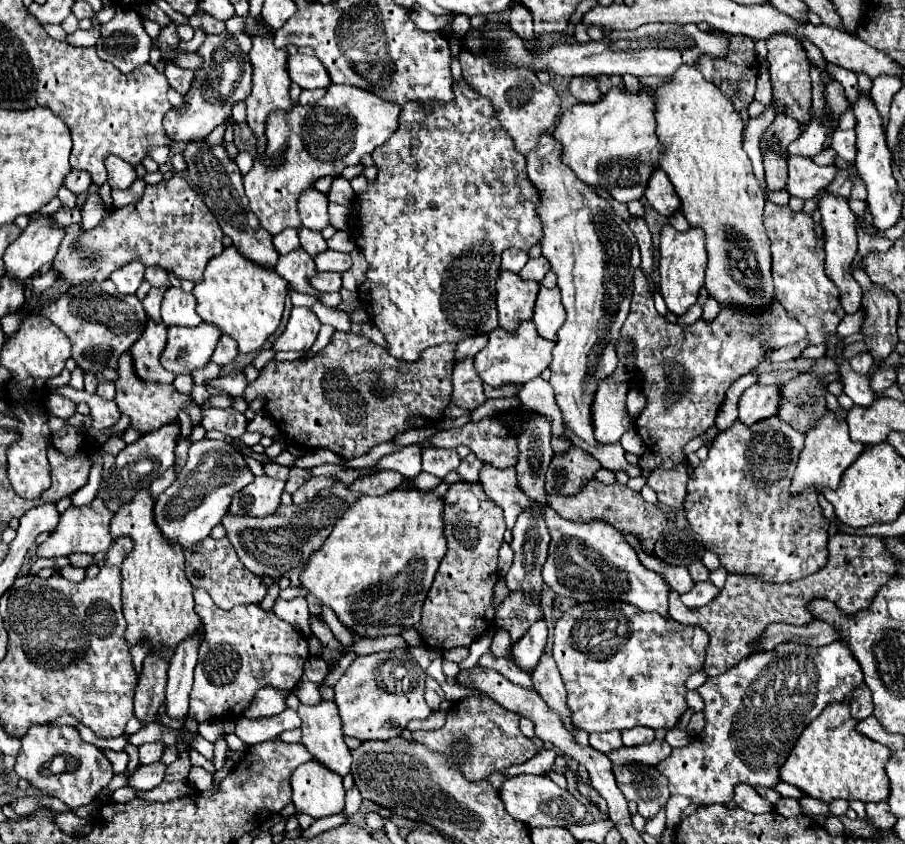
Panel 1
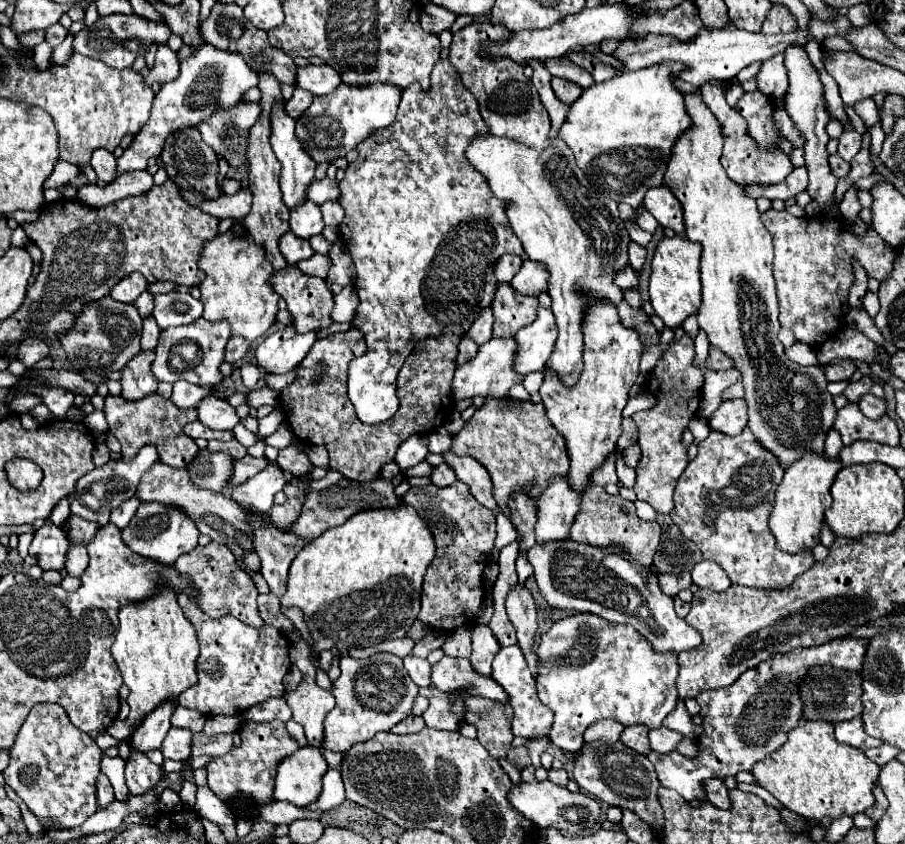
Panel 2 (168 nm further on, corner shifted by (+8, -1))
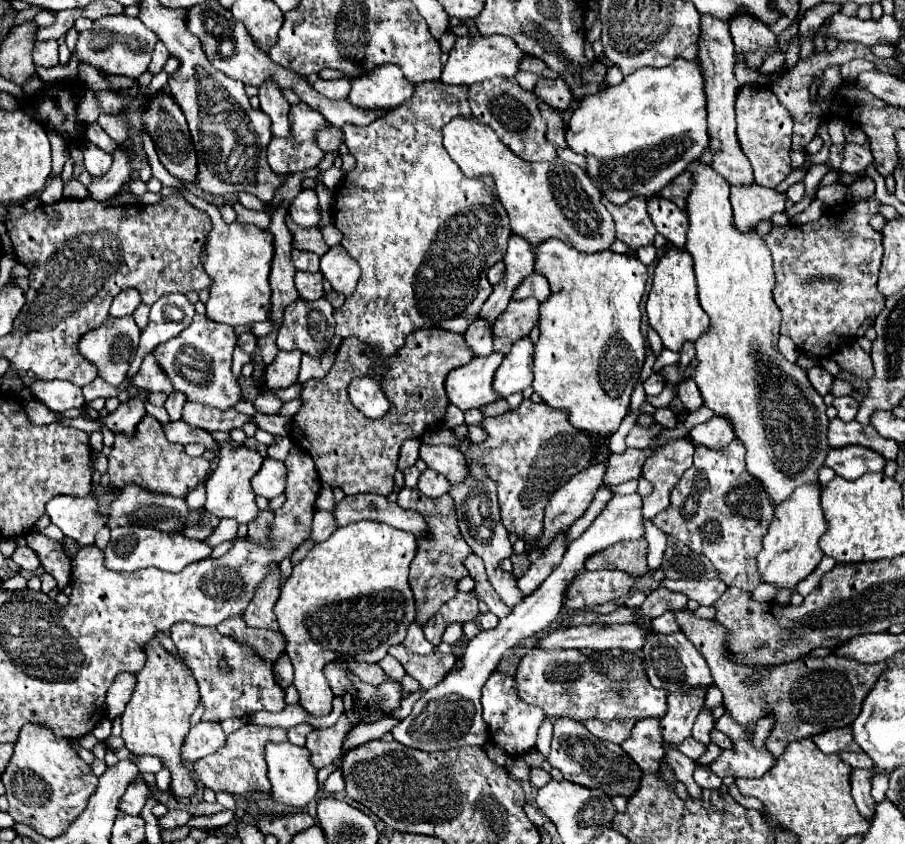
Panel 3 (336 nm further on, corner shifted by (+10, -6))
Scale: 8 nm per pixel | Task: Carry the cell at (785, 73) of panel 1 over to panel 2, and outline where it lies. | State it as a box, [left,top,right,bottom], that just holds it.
[762,3,798,33]

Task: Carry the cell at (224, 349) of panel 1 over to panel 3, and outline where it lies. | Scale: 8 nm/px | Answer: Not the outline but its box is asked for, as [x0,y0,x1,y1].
[238,332,256,354]

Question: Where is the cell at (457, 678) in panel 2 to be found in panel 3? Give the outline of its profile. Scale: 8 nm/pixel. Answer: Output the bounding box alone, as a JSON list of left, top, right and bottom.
[390,646,456,690]

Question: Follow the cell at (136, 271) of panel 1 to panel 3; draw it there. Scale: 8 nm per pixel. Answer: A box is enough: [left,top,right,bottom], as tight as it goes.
[110,288,140,316]

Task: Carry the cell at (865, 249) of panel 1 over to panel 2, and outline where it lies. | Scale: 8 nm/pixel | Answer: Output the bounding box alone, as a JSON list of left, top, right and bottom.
[863,290,880,319]

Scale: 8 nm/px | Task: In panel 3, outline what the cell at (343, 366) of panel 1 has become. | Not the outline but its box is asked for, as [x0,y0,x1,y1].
[290,328,474,496]

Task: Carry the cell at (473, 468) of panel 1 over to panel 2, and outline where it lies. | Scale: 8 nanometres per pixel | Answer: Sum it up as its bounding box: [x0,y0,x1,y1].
[430,463,456,487]

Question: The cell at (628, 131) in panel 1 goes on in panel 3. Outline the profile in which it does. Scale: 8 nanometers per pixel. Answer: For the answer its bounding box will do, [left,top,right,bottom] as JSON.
[566,60,710,206]

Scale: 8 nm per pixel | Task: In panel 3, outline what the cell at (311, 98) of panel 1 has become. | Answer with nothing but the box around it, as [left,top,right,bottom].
[267,104,326,174]

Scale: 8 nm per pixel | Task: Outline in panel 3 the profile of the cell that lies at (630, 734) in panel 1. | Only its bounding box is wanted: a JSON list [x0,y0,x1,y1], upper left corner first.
[620,718,664,774]

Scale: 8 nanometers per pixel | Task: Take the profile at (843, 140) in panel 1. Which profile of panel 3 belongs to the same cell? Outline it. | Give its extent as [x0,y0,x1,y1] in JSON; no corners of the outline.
[842,144,872,174]

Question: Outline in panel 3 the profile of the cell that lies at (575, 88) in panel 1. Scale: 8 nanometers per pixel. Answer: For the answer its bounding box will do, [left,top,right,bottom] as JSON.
[534,78,574,110]

